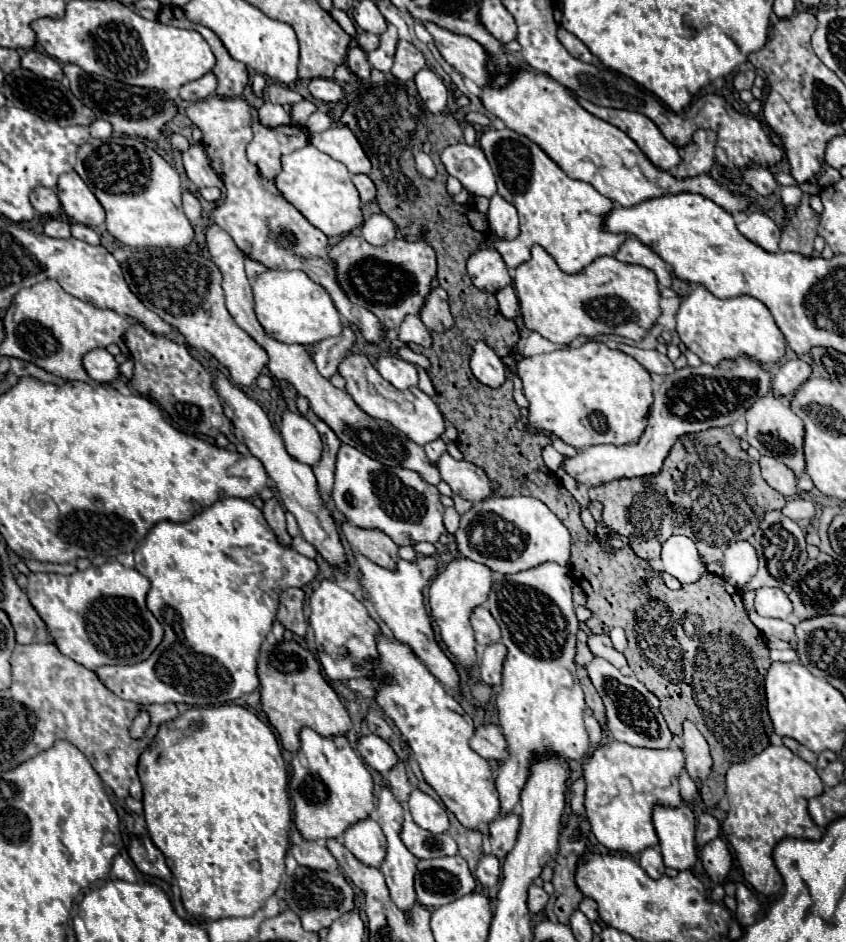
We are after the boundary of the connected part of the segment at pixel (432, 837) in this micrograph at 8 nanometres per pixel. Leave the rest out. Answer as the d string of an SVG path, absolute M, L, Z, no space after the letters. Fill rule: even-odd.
M411 818L405 820L401 838L409 852L417 858L439 858L439 856L455 856L457 842L447 834L431 834L419 828Z

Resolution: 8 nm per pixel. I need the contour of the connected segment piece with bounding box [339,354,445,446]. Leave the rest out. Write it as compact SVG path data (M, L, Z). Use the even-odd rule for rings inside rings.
M347 354L339 364L339 374L347 382L349 396L355 400L355 404L363 412L367 412L371 418L393 424L397 430L401 430L405 436L409 436L415 444L425 446L427 442L441 438L441 434L445 432L443 414L427 394L423 394L417 386L411 386L407 390L391 388L391 384L387 384L387 380L383 380L383 376L379 376L377 368L371 364L371 360L365 354Z

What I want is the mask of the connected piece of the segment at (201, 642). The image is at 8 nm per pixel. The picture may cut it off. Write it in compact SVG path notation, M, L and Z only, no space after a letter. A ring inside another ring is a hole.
M241 498L217 500L187 522L159 522L149 530L143 542L145 550L143 544L135 550L135 570L151 582L147 608L163 626L165 636L159 648L139 664L99 666L95 670L99 680L119 698L137 704L185 702L189 706L213 706L255 692L259 688L257 656L275 618L271 612L277 610L277 600L283 590L289 586L303 586L317 576L319 570L315 560L301 556L293 548L283 548L265 522L263 512ZM259 602L265 602L265 614Z

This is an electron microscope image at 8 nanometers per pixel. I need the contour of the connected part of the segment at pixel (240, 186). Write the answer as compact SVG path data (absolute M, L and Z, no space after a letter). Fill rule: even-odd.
M209 96L205 100L191 102L185 112L189 120L203 130L203 148L209 156L213 170L223 180L227 190L223 204L213 210L211 222L219 224L225 232L229 232L229 236L235 240L237 248L245 256L261 262L269 270L303 270L313 282L321 284L331 294L343 320L355 326L367 342L381 344L385 340L387 328L379 322L375 314L351 304L339 288L335 280L335 266L327 256L327 236L311 226L295 206L283 200L275 184L271 180L263 180L263 176L259 176L259 170L247 160L245 148L253 136L251 110L247 102L243 102L241 98Z

